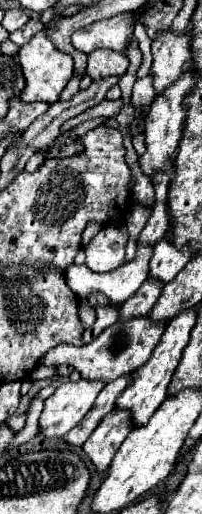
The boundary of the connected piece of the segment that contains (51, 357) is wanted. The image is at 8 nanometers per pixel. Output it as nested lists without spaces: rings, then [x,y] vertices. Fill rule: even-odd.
[[[146,316],[134,318],[130,322],[116,322],[86,346],[80,346],[80,348],[78,346],[66,346],[66,344],[54,346],[54,350],[48,350],[42,356],[42,364],[44,366],[72,364],[74,370],[78,370],[84,380],[102,380],[104,384],[108,384],[108,382],[124,376],[124,374],[132,374],[136,368],[146,364],[152,350],[160,342],[164,326],[166,324],[150,322],[150,318],[146,318]]]

